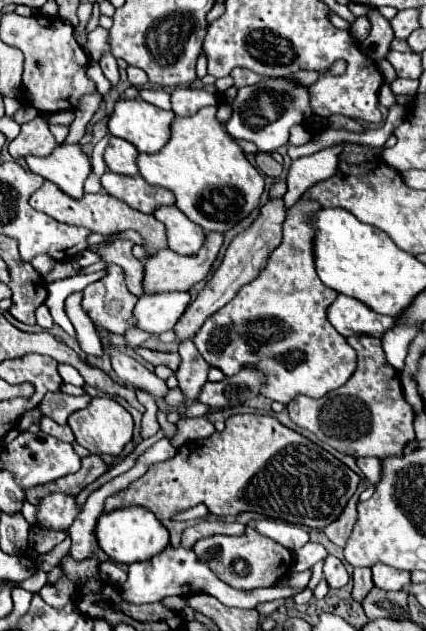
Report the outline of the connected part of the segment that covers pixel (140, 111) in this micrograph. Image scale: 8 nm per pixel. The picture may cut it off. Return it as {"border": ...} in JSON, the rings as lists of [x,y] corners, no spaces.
{"border":[[[118,98],[108,118],[108,132],[132,142],[138,152],[152,154],[168,142],[172,118],[172,110],[156,108],[138,98]]]}

